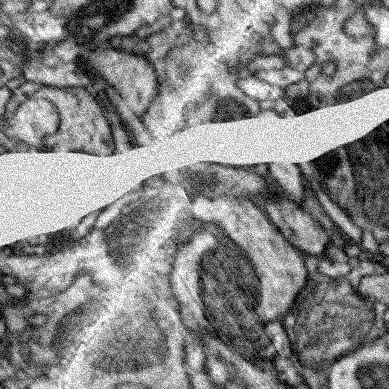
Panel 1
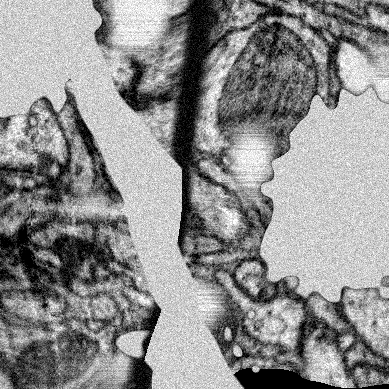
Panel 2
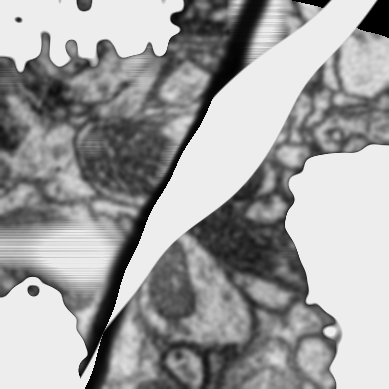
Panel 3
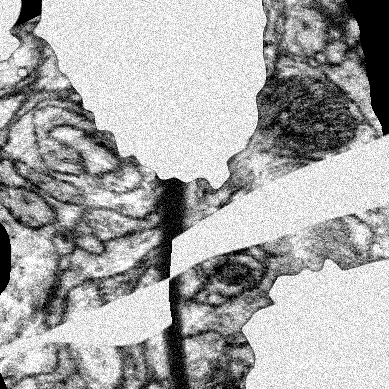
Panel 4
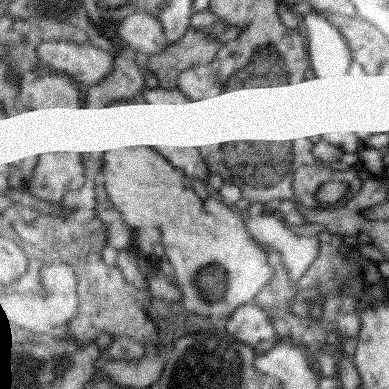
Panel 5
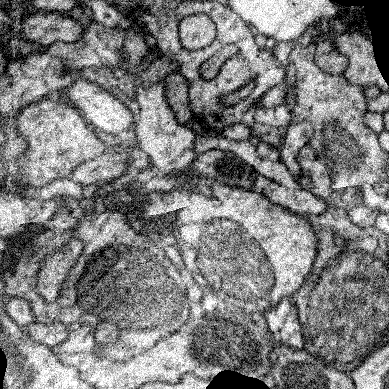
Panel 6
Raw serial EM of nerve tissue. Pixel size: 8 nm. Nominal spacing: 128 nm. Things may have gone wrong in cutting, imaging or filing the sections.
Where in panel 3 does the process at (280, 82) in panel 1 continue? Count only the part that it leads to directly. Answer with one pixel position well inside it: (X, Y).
(294, 157)

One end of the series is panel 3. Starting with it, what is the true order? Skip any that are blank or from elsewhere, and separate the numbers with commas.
3, 1, 6, 4, 5, 2

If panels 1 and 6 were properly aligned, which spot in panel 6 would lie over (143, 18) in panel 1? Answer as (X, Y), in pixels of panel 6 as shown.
(127, 60)

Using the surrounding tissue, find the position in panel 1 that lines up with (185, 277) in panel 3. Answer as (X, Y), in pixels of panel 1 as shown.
(241, 258)

